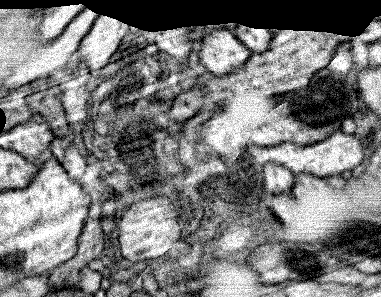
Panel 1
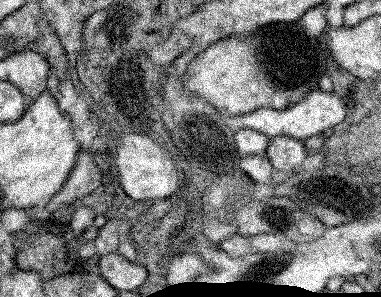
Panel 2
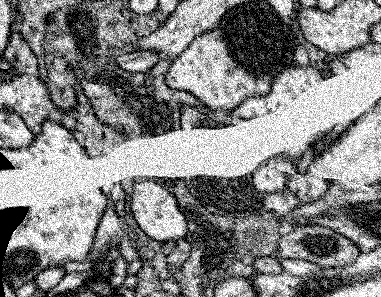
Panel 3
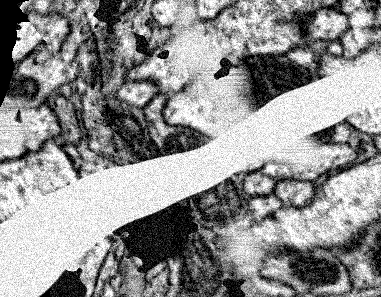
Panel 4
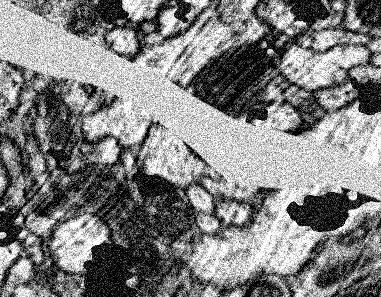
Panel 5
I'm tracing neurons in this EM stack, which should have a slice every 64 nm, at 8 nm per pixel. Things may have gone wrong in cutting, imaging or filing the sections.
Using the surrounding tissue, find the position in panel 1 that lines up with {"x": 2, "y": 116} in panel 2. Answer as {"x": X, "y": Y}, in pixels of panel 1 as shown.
{"x": 10, "y": 184}

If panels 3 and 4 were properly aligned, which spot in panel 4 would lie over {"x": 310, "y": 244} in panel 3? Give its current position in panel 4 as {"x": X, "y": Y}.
{"x": 294, "y": 264}

